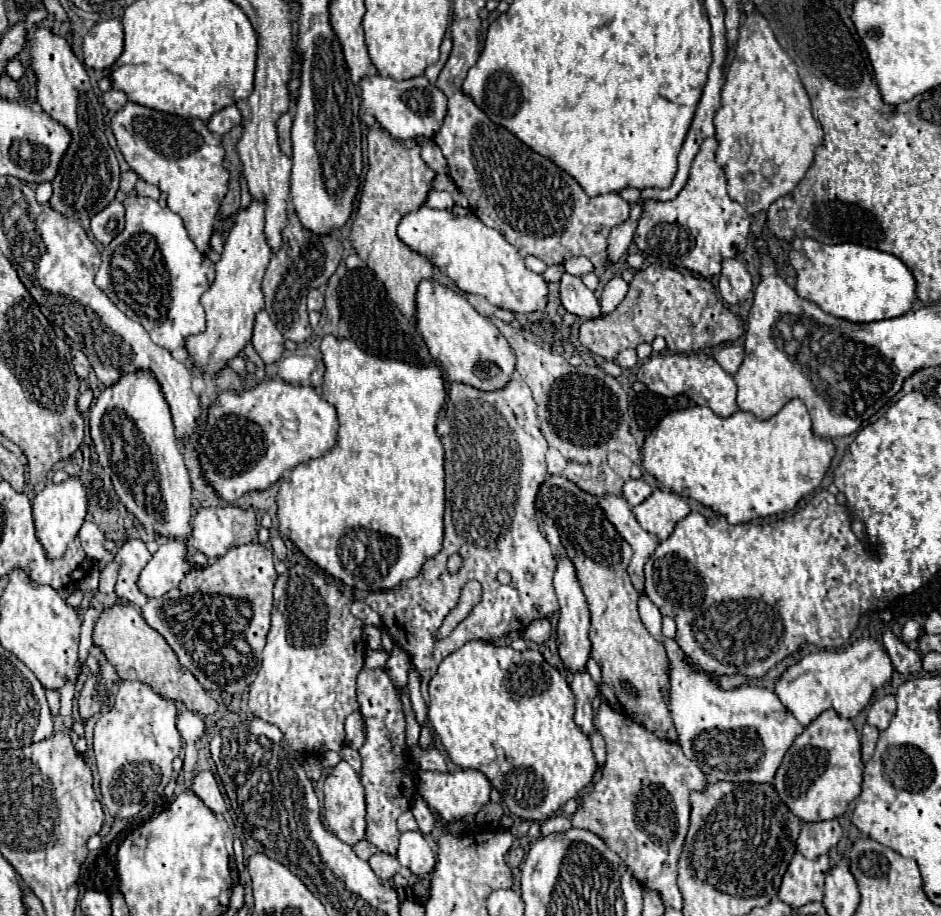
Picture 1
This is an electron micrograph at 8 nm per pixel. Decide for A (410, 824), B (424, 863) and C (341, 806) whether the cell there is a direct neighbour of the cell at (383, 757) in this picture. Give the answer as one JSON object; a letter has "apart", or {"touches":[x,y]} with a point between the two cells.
{"A":{"touches":[397,819]},"B":{"touches":[398,844]},"C":{"touches":[365,807]}}

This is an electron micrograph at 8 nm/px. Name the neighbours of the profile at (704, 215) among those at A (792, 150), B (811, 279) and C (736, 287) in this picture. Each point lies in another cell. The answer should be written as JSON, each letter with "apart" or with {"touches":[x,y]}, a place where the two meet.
{"A":{"touches":[725,180]},"B":"apart","C":{"touches":[726,258]}}

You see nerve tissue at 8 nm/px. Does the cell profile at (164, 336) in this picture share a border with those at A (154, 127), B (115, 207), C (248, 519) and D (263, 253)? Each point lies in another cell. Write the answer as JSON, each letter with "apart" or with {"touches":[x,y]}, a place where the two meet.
{"A":{"touches":[186,230]},"B":{"touches":[124,222]},"C":"apart","D":{"touches":[203,308]}}

